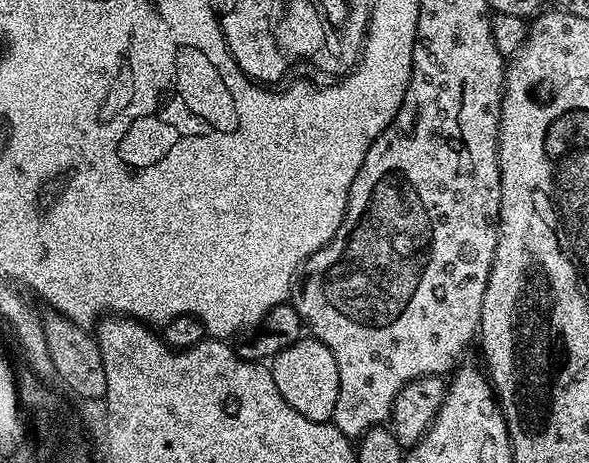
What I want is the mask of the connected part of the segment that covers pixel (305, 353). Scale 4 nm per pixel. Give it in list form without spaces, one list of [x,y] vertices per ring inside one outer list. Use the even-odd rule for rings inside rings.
[[[303,336],[297,342],[284,348],[269,363],[272,380],[276,380],[276,388],[280,388],[280,396],[288,400],[300,416],[317,422],[329,422],[333,419],[336,408],[336,396],[340,392],[340,372],[336,364],[336,356],[328,352],[323,342],[313,336]]]

